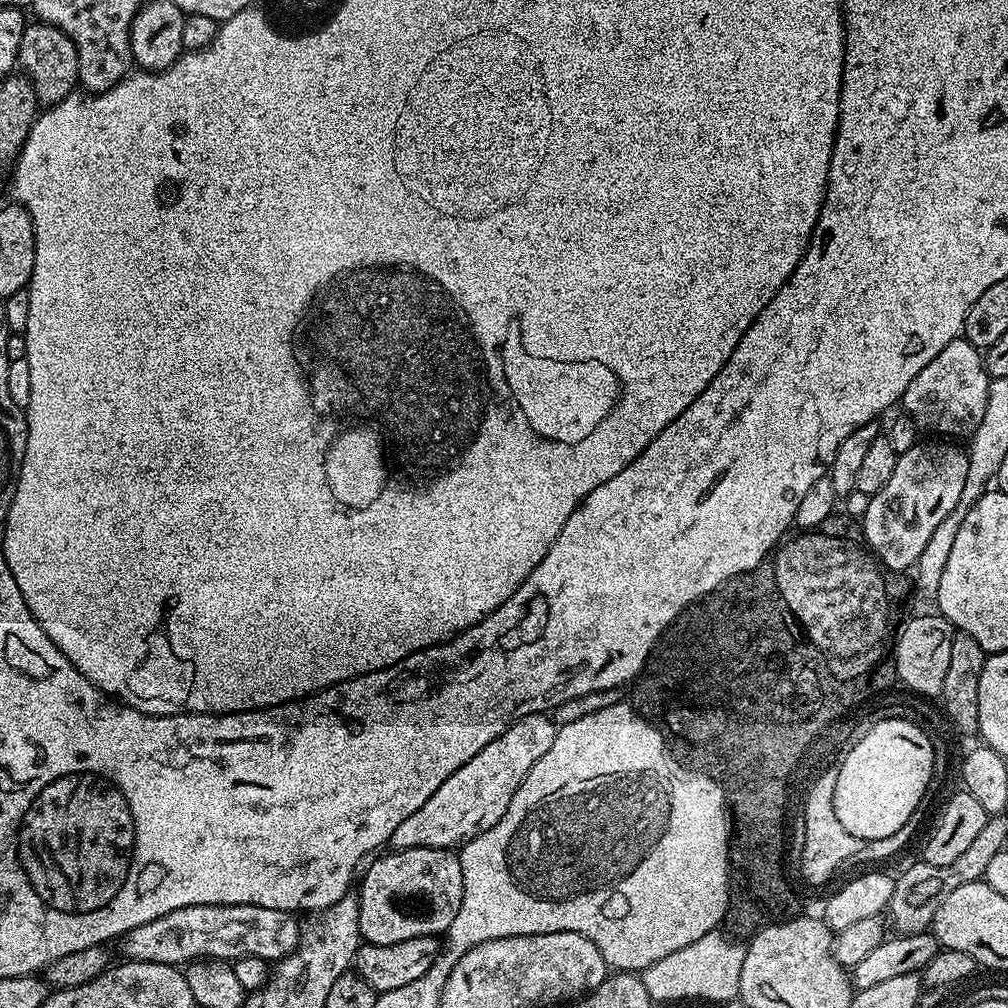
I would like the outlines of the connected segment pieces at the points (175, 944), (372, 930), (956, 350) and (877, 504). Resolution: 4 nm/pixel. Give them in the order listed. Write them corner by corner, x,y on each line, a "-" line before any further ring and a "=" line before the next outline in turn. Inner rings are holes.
186,906
154,922
134,926
134,930
119,937
121,957
124,960
162,962
163,964
187,965
201,958
235,962
253,956
269,962
285,960
298,946
301,921
290,912
266,910
266,906
=
401,848
388,850
380,855
371,861
372,865
369,863
363,869
364,877
362,872
358,880
358,922
361,937
370,944
390,946
394,942
406,942
406,938
439,937
440,932
447,933
454,922
454,914
458,914
458,906
462,906
464,887
459,855
446,848
=
969,340
950,342
938,358
934,358
906,386
902,408
912,417
917,429
937,432
940,438
968,438
982,421
986,411
991,379
984,364
985,353
975,348
=
917,442
910,450
899,453
890,482
871,497
864,514
862,525
867,547
874,550
875,559
885,569
893,568
896,572
911,569
934,530
959,503
966,483
967,451
955,448
952,442
936,443
940,444

